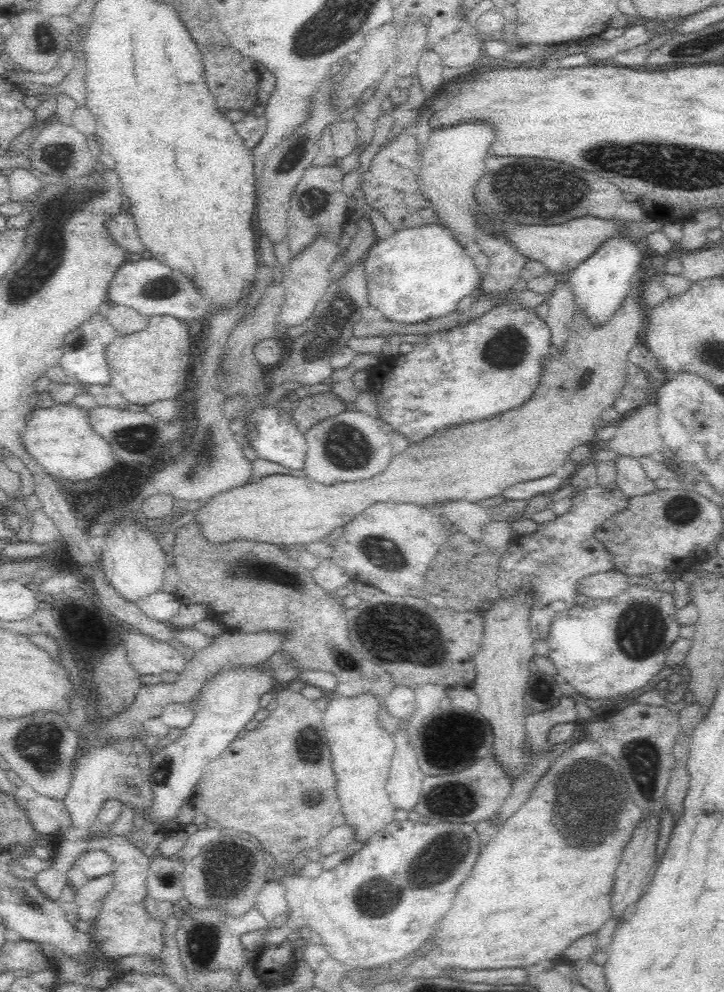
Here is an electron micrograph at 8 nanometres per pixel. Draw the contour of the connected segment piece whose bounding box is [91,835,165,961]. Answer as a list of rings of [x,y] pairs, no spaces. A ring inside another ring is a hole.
[[[112,836],[103,848],[114,859],[113,875],[115,885],[102,902],[102,910],[93,922],[92,937],[101,956],[118,961],[124,956],[151,954],[159,956],[162,952],[162,930],[165,924],[148,915],[142,900],[147,896],[146,876],[152,858],[145,856],[138,847],[130,844],[126,838]]]

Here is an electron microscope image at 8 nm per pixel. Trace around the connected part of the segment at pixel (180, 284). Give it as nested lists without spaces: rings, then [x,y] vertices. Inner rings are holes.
[[[155,258],[138,261],[127,260],[115,273],[109,282],[107,300],[111,305],[121,304],[136,310],[148,317],[156,314],[170,314],[180,320],[192,320],[204,316],[208,310],[209,302],[194,284],[188,274],[162,266],[163,262]]]

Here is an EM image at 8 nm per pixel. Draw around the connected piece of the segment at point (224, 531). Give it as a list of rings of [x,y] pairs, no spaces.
[[[634,286],[632,292],[626,295],[618,310],[611,314],[608,322],[596,326],[577,308],[572,316],[570,336],[562,351],[555,347],[546,354],[542,362],[540,382],[530,395],[530,400],[522,406],[500,414],[498,418],[488,418],[482,422],[462,424],[450,430],[442,430],[426,442],[412,444],[401,454],[393,456],[387,469],[370,480],[360,482],[340,482],[334,486],[324,486],[318,482],[310,482],[308,478],[288,476],[288,474],[272,474],[260,478],[254,484],[246,484],[224,494],[218,494],[209,499],[208,504],[194,512],[195,521],[199,524],[203,536],[210,542],[230,542],[232,538],[246,538],[256,542],[272,542],[272,544],[308,544],[318,542],[326,534],[336,528],[342,528],[346,522],[354,520],[356,514],[366,510],[376,502],[410,502],[410,504],[440,504],[461,500],[481,503],[503,495],[510,486],[516,486],[520,481],[536,480],[568,463],[569,455],[581,445],[592,446],[600,425],[602,412],[610,408],[620,396],[626,382],[629,352],[633,346],[642,342],[647,320],[643,317],[644,310],[640,305],[641,289]]]

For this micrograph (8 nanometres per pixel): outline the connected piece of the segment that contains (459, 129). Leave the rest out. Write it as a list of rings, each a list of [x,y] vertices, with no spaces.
[[[464,122],[458,126],[434,130],[430,134],[430,142],[422,156],[422,170],[418,176],[420,190],[434,204],[439,224],[446,227],[458,238],[464,247],[475,243],[479,235],[474,222],[472,202],[474,188],[480,176],[484,174],[484,158],[488,154],[488,146],[494,142],[494,128],[486,122]]]

